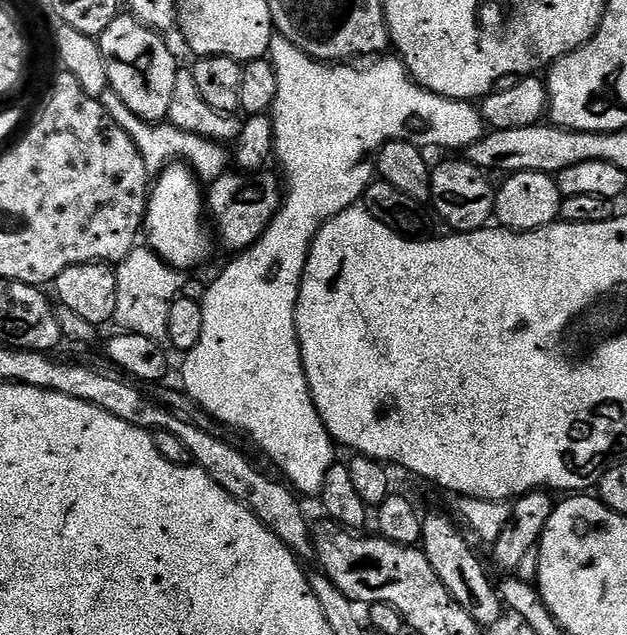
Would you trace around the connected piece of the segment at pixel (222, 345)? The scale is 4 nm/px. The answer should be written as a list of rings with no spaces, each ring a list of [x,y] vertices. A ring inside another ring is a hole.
[[[275,34],[270,40],[268,58],[276,69],[276,101],[272,108],[272,118],[274,124],[274,152],[276,159],[282,162],[281,174],[284,176],[285,191],[282,200],[282,207],[274,214],[274,220],[266,227],[266,232],[258,238],[251,247],[245,251],[235,254],[234,259],[206,289],[206,296],[202,298],[202,312],[204,313],[204,330],[200,332],[200,341],[190,351],[185,352],[182,363],[182,383],[181,390],[189,395],[194,402],[195,408],[201,409],[210,416],[211,420],[223,423],[226,427],[235,427],[238,431],[243,431],[280,470],[283,471],[285,482],[299,496],[314,495],[321,496],[324,477],[328,477],[328,469],[336,462],[336,444],[330,438],[328,429],[324,421],[320,421],[320,413],[312,401],[312,393],[308,389],[308,377],[304,373],[304,361],[302,360],[302,350],[300,341],[296,333],[296,321],[294,320],[294,310],[298,304],[298,290],[302,284],[302,274],[306,268],[306,262],[310,256],[310,247],[314,243],[314,238],[320,233],[320,229],[329,219],[336,217],[341,211],[346,211],[349,207],[355,206],[365,196],[367,185],[376,175],[376,155],[385,143],[391,143],[393,139],[406,139],[409,143],[414,143],[417,147],[429,149],[429,147],[443,147],[446,153],[458,153],[467,147],[471,147],[476,141],[480,141],[488,130],[488,124],[482,117],[481,110],[473,102],[460,99],[449,99],[443,95],[432,93],[428,88],[421,87],[418,82],[410,76],[410,71],[401,58],[386,59],[378,57],[367,67],[354,67],[358,65],[335,65],[324,63],[320,59],[314,59],[310,55],[292,53],[290,42],[283,35]]]

